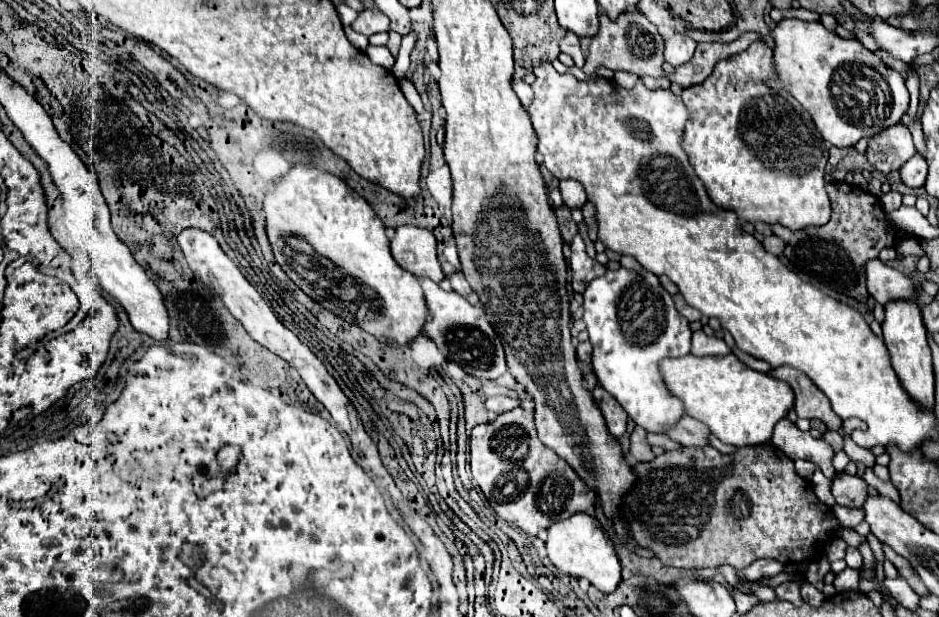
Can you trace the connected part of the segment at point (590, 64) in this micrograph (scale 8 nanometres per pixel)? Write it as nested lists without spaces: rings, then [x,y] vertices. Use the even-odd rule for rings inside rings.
[[[632,12],[632,14],[622,14],[616,20],[606,18],[606,14],[600,16],[600,30],[590,42],[590,56],[586,58],[584,72],[592,76],[598,66],[606,66],[610,70],[626,70],[636,74],[638,78],[642,76],[664,76],[662,70],[664,58],[662,58],[662,36],[658,34],[656,26],[646,20],[642,14]]]

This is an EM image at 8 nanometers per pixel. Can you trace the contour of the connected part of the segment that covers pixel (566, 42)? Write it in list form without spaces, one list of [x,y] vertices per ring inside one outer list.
[[[568,32],[562,40],[560,40],[560,50],[568,56],[572,56],[574,64],[578,68],[584,66],[584,56],[582,56],[582,50],[580,50],[580,38],[574,34],[574,32]]]

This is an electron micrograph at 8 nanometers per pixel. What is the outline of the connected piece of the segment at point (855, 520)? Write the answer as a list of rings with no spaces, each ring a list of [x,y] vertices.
[[[834,506],[834,514],[838,518],[838,522],[844,528],[854,528],[864,520],[864,510],[860,508],[842,508],[842,506]]]

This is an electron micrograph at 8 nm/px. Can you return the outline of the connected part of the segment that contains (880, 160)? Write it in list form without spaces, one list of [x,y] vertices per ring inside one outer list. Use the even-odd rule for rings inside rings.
[[[894,124],[882,132],[878,132],[868,142],[868,162],[872,168],[888,174],[892,170],[900,170],[900,166],[916,154],[910,130],[904,124]]]

